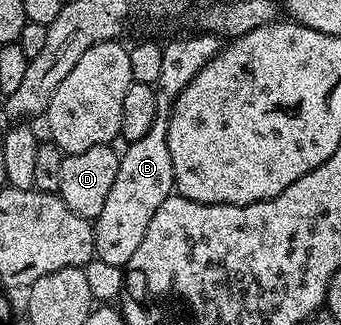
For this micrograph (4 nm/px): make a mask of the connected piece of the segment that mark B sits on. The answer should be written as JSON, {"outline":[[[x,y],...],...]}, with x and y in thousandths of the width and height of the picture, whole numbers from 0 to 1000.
{"outline":[[[589,92],[572,98],[572,111],[522,111],[513,123],[484,126],[478,209],[457,262],[463,286],[457,375],[446,375],[446,400],[434,400],[434,412],[422,412],[422,425],[384,431],[367,446],[370,471],[361,465],[349,477],[340,548],[328,557],[328,588],[305,622],[305,646],[293,646],[287,668],[270,680],[279,791],[290,803],[299,797],[323,825],[367,828],[370,809],[387,794],[387,782],[399,782],[399,766],[411,757],[411,742],[419,738],[422,717],[434,708],[434,683],[446,683],[446,668],[457,658],[457,643],[513,588],[504,474],[493,465],[499,335],[510,326],[510,305],[534,283],[534,268],[645,154],[642,114]]]}

